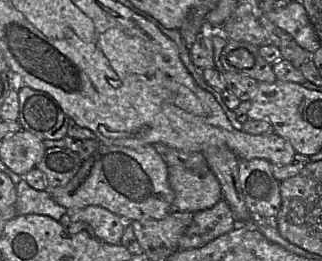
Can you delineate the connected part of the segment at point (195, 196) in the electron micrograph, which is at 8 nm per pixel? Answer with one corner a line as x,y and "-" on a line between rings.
168,166
168,181
174,192
173,211
197,212
212,208
222,197
222,189
215,174
209,170
207,172
193,172
183,166

